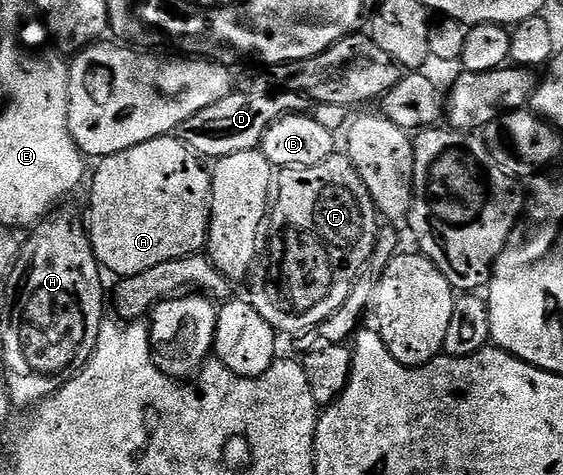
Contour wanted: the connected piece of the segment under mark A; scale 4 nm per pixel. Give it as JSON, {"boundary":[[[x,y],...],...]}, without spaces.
{"boundary":[[[167,135],[165,137],[157,137],[156,139],[148,139],[136,147],[128,147],[128,151],[120,151],[116,155],[103,157],[95,164],[98,165],[95,169],[93,166],[92,176],[88,181],[88,189],[90,185],[90,221],[88,217],[88,232],[90,242],[92,243],[92,251],[96,255],[99,266],[107,274],[115,273],[115,278],[118,279],[140,275],[152,267],[160,267],[160,263],[168,263],[172,259],[180,259],[181,257],[192,257],[201,254],[205,250],[206,233],[210,229],[211,170],[207,166],[205,169],[201,164],[205,165],[200,160],[198,154],[193,152],[185,141],[179,139],[177,136]]]}

